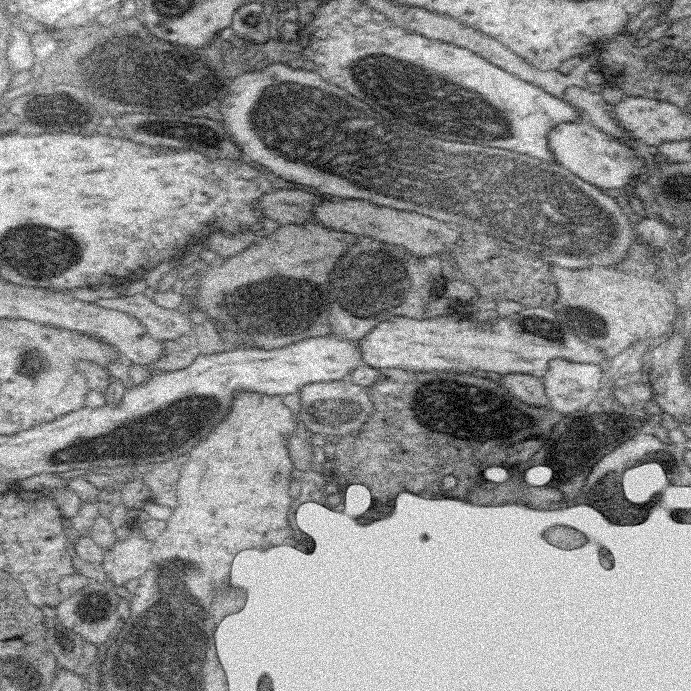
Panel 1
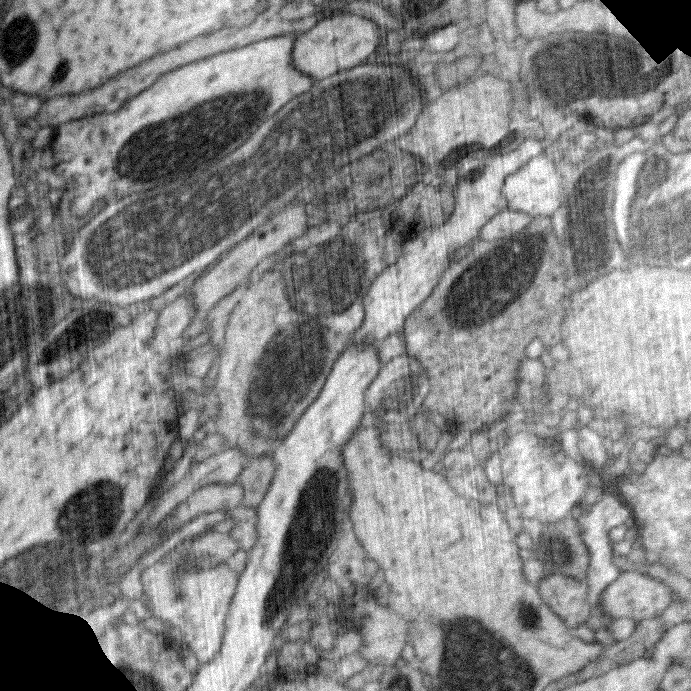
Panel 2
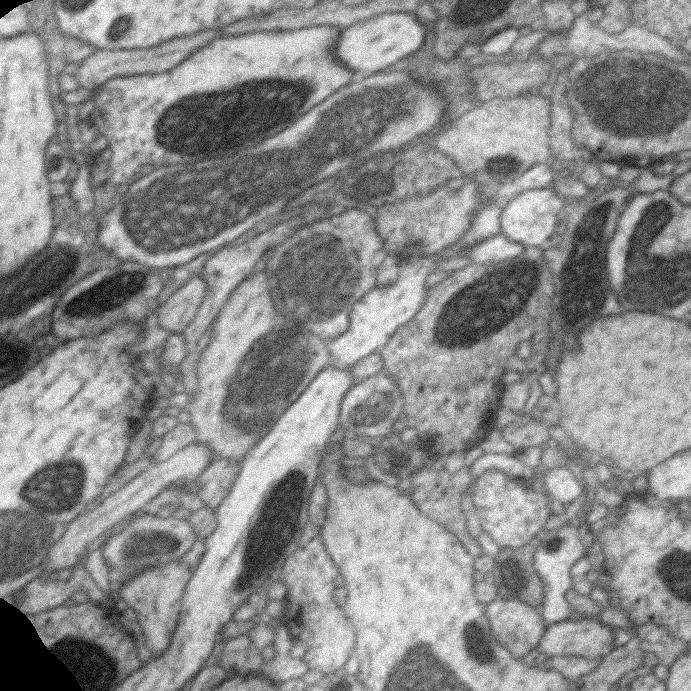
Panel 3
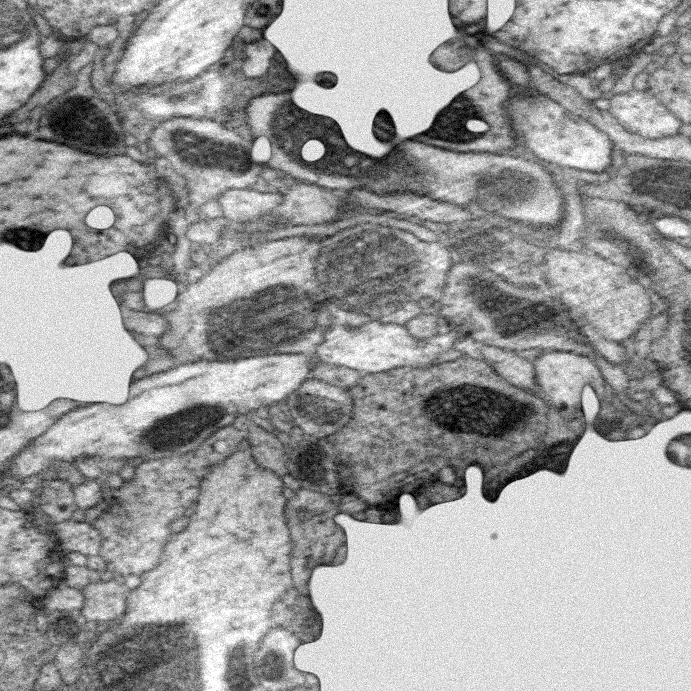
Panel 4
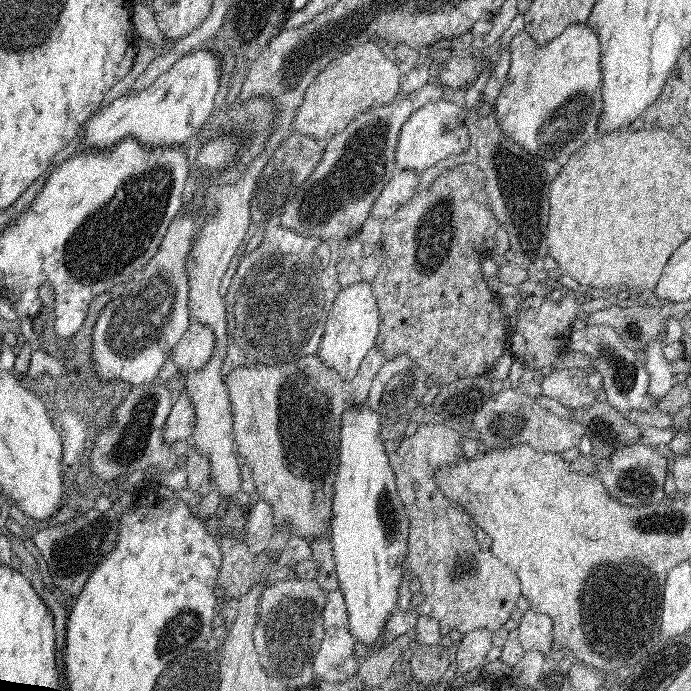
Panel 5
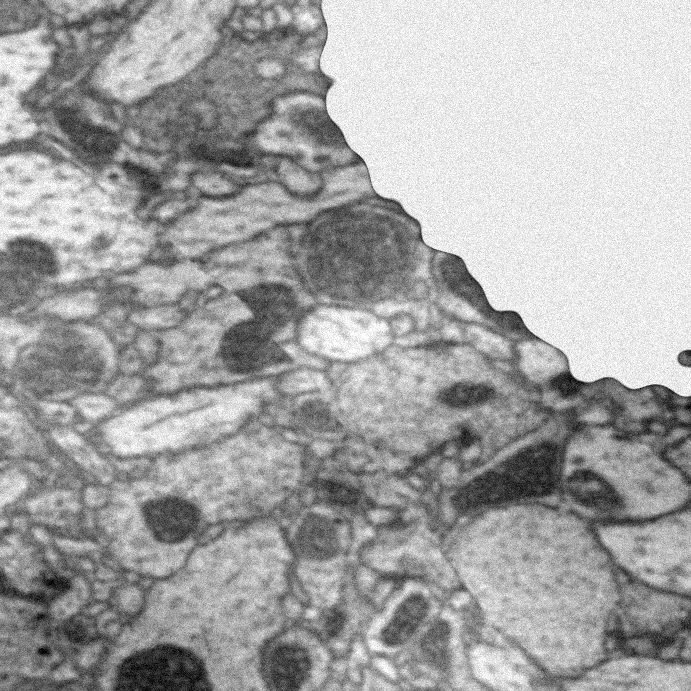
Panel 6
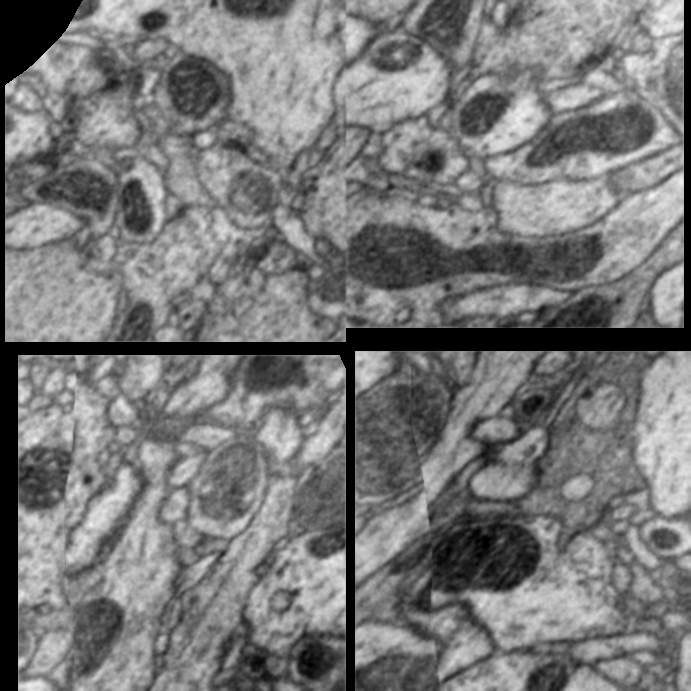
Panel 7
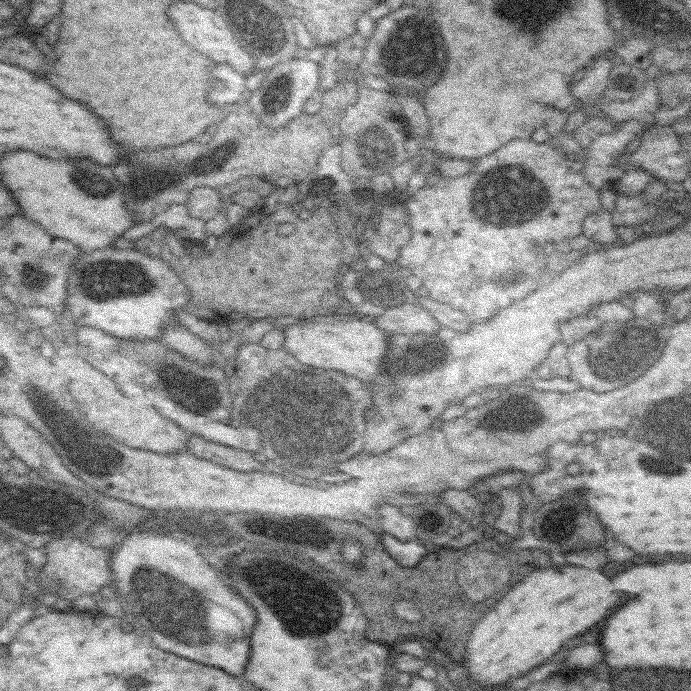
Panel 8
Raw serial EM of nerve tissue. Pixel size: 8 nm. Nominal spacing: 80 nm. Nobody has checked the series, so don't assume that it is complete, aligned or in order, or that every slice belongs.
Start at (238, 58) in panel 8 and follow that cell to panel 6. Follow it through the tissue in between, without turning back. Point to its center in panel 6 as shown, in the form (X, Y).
(503, 671)

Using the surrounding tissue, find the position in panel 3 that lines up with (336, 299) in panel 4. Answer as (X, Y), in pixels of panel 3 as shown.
(307, 318)

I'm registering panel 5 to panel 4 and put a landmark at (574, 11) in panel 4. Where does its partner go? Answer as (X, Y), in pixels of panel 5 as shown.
(70, 48)

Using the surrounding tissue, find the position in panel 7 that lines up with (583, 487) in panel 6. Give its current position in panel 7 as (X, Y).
(397, 52)

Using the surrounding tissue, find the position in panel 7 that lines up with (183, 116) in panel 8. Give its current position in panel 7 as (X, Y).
(87, 302)

